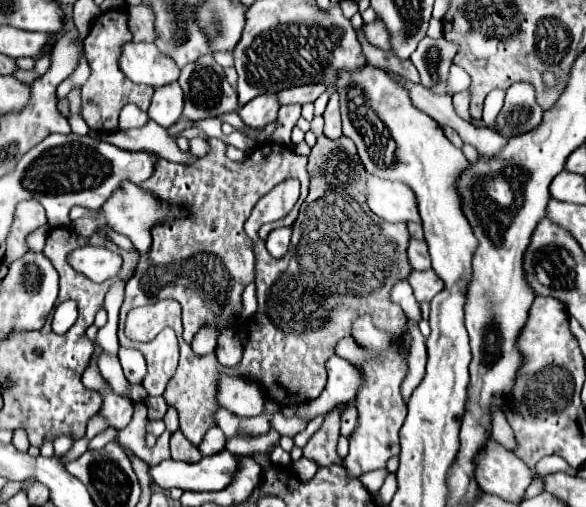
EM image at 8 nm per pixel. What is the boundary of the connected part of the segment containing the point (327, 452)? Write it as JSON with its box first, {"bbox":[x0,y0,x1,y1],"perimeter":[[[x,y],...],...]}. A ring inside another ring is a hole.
{"bbox":[304,404,342,466],"perimeter":[[[342,404],[334,406],[324,416],[324,424],[320,426],[320,430],[314,432],[304,448],[304,456],[316,460],[320,466],[332,466],[342,462],[336,452],[336,442],[340,438],[340,408]]]}

